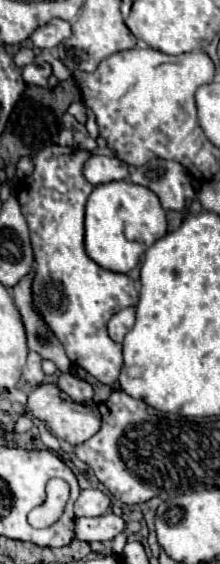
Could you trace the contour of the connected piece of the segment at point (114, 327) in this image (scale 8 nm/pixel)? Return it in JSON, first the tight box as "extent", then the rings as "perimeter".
{"extent":[108,307,136,343],"perimeter":[[[126,307],[126,309],[118,311],[108,323],[110,337],[120,343],[124,339],[124,335],[134,327],[134,321],[136,321],[136,309],[134,307]]]}

